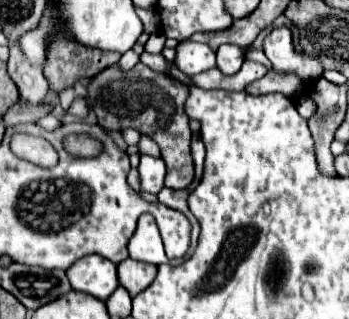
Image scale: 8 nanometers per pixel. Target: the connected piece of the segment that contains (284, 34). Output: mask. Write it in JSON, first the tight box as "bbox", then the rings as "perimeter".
{"bbox":[263,27,322,79],"perimeter":[[[288,27],[272,29],[263,42],[264,53],[272,63],[272,69],[278,72],[295,72],[302,79],[318,79],[322,67],[316,59],[310,59],[304,53],[296,53],[292,45],[292,35]]]}

